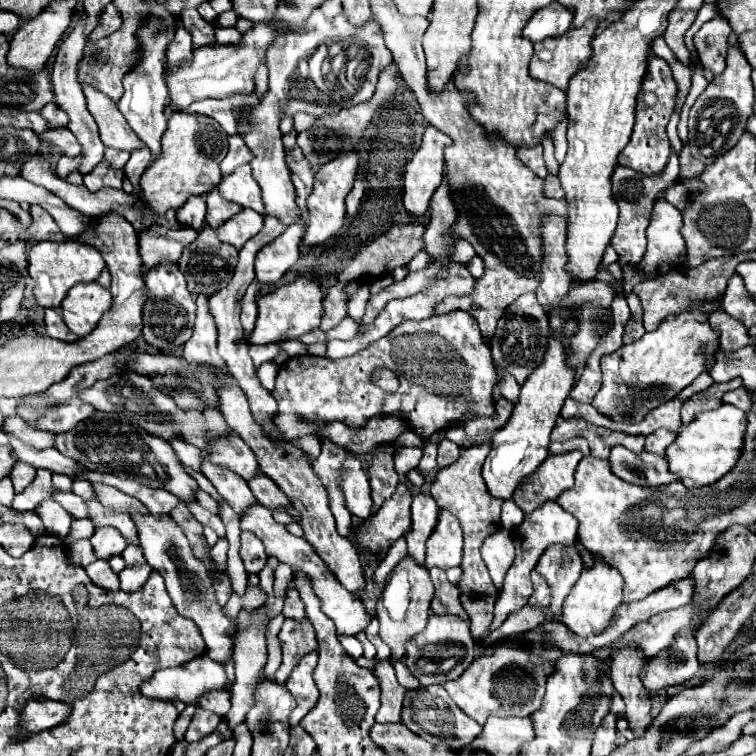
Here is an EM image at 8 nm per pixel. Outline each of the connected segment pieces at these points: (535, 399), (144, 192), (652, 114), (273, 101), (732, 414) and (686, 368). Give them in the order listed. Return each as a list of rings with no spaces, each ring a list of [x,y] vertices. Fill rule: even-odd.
[[[551,335],[551,349],[547,349],[547,357],[527,377],[527,381],[521,385],[519,401],[515,403],[515,409],[507,421],[507,425],[493,435],[493,449],[485,459],[483,465],[483,479],[487,483],[487,489],[491,497],[499,497],[503,501],[509,501],[519,487],[519,483],[529,477],[549,455],[549,435],[555,427],[555,419],[559,417],[559,411],[569,397],[569,391],[575,383],[575,373],[571,373],[565,367],[565,353],[563,343],[557,341],[555,335]]]
[[[173,113],[167,131],[161,139],[161,155],[147,167],[139,181],[141,209],[155,215],[163,215],[169,209],[181,209],[183,203],[193,195],[205,195],[221,183],[219,163],[227,155],[227,133],[203,115]]]
[[[651,55],[647,59],[647,73],[642,83],[642,89],[637,97],[637,107],[635,107],[635,129],[633,129],[629,143],[619,153],[619,165],[627,165],[643,175],[651,175],[651,173],[661,173],[663,167],[667,165],[667,157],[671,149],[669,149],[665,127],[675,107],[677,85],[671,75],[669,63],[657,55]]]
[[[313,11],[311,19],[307,21],[307,25],[303,25],[303,29],[285,33],[283,37],[279,37],[279,41],[275,41],[275,45],[271,45],[271,49],[267,49],[267,67],[275,67],[269,69],[269,89],[255,107],[245,107],[237,117],[239,135],[245,141],[249,137],[253,137],[255,141],[251,145],[255,153],[251,169],[255,181],[263,191],[265,215],[281,217],[281,223],[285,225],[303,223],[301,211],[295,205],[295,189],[285,163],[285,149],[281,145],[281,139],[273,133],[273,127],[269,125],[279,125],[283,115],[293,115],[297,113],[297,109],[321,117],[325,113],[337,113],[345,107],[371,99],[379,73],[391,61],[393,55],[385,45],[379,23],[371,17],[363,25],[353,25],[349,23],[345,13],[339,13],[335,19],[329,21],[323,11]],[[337,43],[341,43],[341,51],[331,57],[329,49]],[[317,49],[327,49],[327,53],[321,61],[319,73],[313,73],[311,59],[315,57]]]
[[[721,405],[713,411],[699,413],[689,425],[681,425],[675,441],[667,447],[665,459],[669,463],[669,471],[679,475],[685,487],[703,487],[719,481],[735,461],[739,459],[739,449],[743,447],[743,429],[745,429],[745,413],[733,405]]]
[[[719,301],[699,305],[679,317],[667,317],[655,331],[645,333],[631,345],[623,345],[615,353],[605,355],[601,359],[603,387],[595,395],[593,407],[613,421],[637,423],[653,407],[669,401],[681,389],[691,385],[695,377],[705,373],[707,365],[703,365],[703,353],[699,353],[699,345],[703,345],[703,341],[719,343],[717,333],[707,325],[707,309],[719,309]]]

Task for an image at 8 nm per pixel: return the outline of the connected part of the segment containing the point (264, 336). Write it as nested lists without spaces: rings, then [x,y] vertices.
[[[297,279],[289,285],[283,285],[275,289],[273,293],[263,295],[257,301],[259,315],[257,323],[251,333],[245,335],[247,345],[267,345],[267,343],[279,343],[283,339],[299,339],[301,335],[313,331],[319,327],[319,313],[323,313],[323,297],[325,293],[321,287],[313,281]]]

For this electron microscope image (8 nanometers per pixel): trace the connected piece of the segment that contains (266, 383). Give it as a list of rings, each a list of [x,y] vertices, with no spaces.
[[[263,363],[263,365],[259,365],[257,369],[255,369],[255,373],[257,373],[257,379],[263,383],[263,387],[267,389],[267,391],[273,391],[275,389],[275,375],[277,375],[277,365],[273,365],[273,363]]]

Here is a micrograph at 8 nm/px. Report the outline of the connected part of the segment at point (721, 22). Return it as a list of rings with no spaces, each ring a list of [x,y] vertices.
[[[715,15],[693,37],[701,65],[705,69],[713,71],[715,75],[719,75],[725,69],[729,35],[731,35],[731,27],[729,27],[727,19],[723,15]]]

